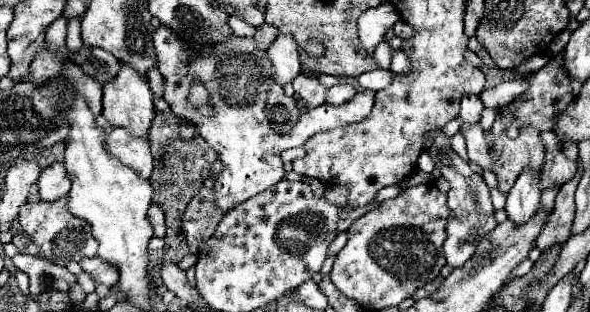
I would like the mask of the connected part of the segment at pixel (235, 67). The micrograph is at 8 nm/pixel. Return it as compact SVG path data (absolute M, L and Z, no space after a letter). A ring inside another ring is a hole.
M159 26L153 32L153 46L157 68L165 82L163 100L169 104L175 116L195 122L201 136L225 164L225 170L215 180L215 202L225 212L239 202L267 190L283 178L285 170L279 158L283 150L303 146L317 132L361 122L373 108L375 92L365 90L355 94L355 98L351 102L345 102L343 106L324 104L301 114L295 128L290 133L281 135L269 128L265 116L265 98L275 84L275 80L271 80L271 60L267 58L267 52L255 44L253 38L229 36L225 38L225 42L197 48L189 46L189 42L171 32L171 28ZM193 84L207 86L211 94L211 108L215 110L213 116L199 114L199 110L195 110L187 102L187 94Z

